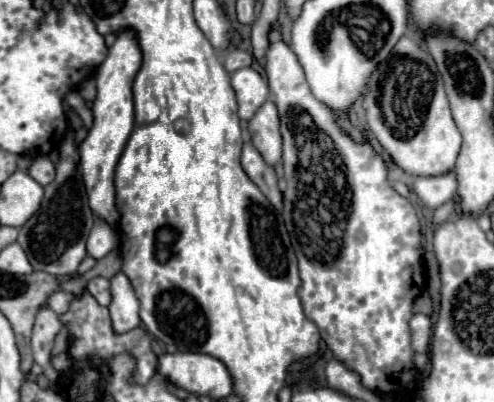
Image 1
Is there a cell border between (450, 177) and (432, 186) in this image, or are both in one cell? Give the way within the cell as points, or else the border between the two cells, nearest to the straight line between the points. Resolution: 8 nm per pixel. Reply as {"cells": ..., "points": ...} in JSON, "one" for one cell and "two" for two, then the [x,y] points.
{"cells":"one","points":[[439,181]]}

